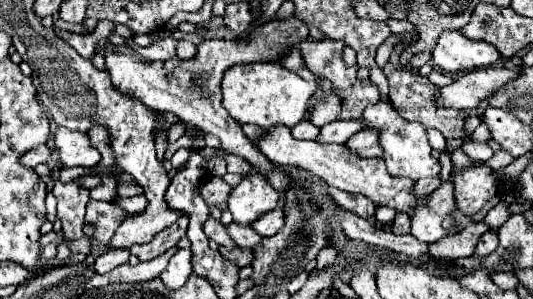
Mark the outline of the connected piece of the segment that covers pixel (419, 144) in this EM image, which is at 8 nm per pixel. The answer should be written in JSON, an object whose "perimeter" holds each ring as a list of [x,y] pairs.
{"perimeter":[[[377,101],[373,105],[367,105],[363,119],[367,121],[367,127],[381,129],[381,145],[385,149],[383,159],[387,161],[387,169],[395,177],[409,177],[409,179],[421,179],[421,177],[433,177],[439,173],[441,165],[437,159],[433,159],[431,149],[427,149],[427,129],[423,129],[421,123],[407,123],[395,113],[389,101]]]}

